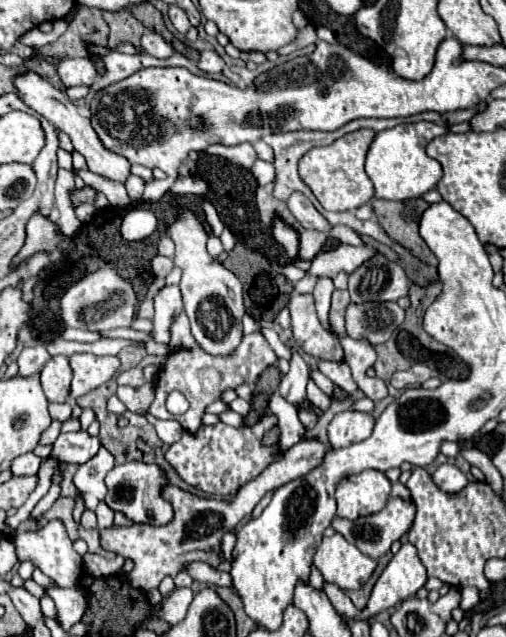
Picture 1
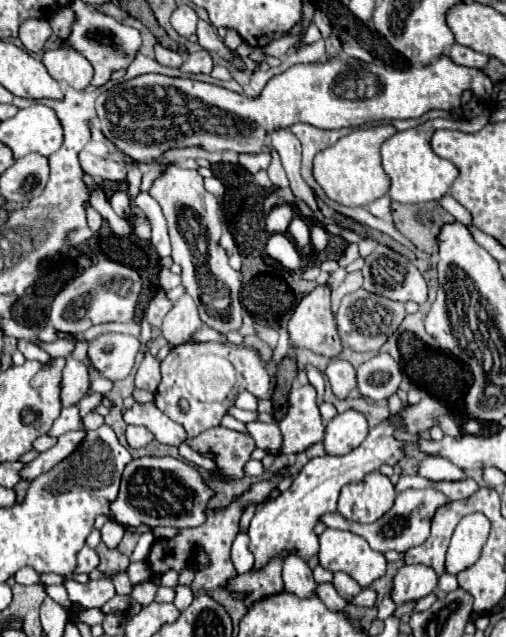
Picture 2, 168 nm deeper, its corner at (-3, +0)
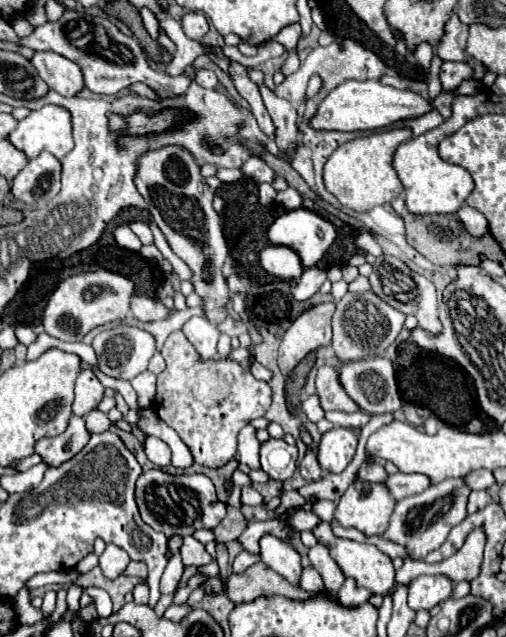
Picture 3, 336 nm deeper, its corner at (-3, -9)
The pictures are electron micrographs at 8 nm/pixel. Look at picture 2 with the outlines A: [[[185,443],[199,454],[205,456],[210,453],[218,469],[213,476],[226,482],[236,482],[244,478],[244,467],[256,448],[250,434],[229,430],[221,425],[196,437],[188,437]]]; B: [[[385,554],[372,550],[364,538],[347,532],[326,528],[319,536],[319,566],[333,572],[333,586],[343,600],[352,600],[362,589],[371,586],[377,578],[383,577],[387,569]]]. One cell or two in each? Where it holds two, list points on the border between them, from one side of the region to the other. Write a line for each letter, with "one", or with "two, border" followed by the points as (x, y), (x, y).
A: one
B: two, border (333, 573), (343, 571), (363, 588)

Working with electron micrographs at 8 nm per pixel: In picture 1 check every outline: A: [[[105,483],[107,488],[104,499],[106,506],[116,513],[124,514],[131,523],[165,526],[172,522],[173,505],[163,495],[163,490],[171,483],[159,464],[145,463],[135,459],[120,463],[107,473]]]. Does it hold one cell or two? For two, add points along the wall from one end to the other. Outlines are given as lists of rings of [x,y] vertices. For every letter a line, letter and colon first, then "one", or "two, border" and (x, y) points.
A: one

